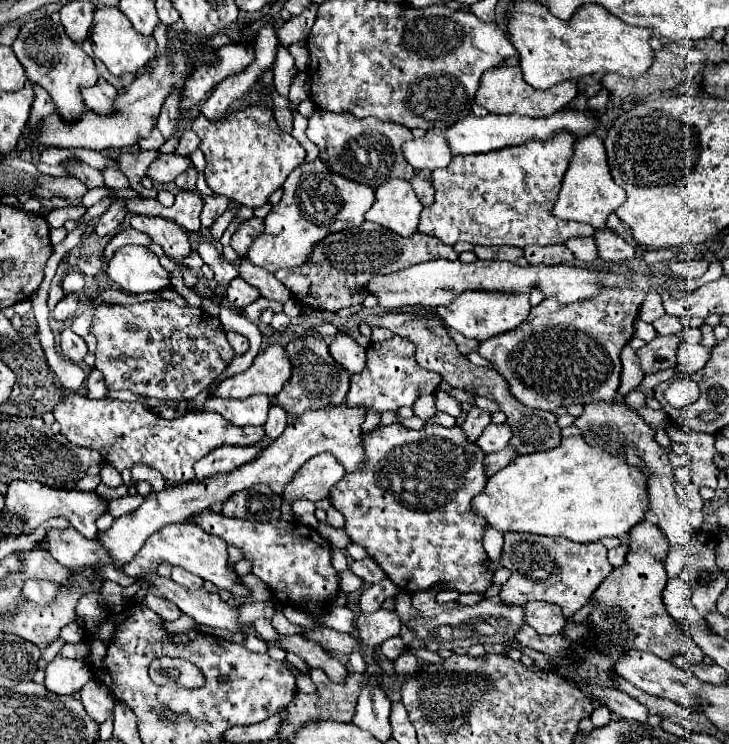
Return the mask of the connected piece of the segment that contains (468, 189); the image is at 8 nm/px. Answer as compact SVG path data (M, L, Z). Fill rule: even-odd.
M559 130L549 140L529 140L519 146L453 158L447 168L433 172L435 200L423 208L419 230L437 236L445 244L469 242L483 246L565 244L577 236L593 236L595 228L581 222L565 222L551 214L561 180L573 156L573 134Z

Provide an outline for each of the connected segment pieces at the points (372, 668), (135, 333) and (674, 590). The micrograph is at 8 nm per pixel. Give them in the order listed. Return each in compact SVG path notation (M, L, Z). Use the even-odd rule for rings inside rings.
M379 608L377 612L373 612L369 616L359 616L355 626L359 630L361 642L365 642L365 646L369 646L369 654L365 654L365 660L367 660L365 674L377 676L379 674L379 666L375 666L373 650L377 646L381 646L381 642L385 642L387 638L399 634L401 618L399 618L399 614L395 610Z
M167 300L155 302L135 302L135 304L115 304L101 306L93 318L91 332L97 338L95 368L105 376L105 386L109 390L131 390L141 396L153 396L159 400L191 400L201 390L205 390L235 356L221 322L217 318L205 318L195 308L181 308Z
M669 578L667 580L667 588L663 594L663 602L667 604L667 612L675 618L675 620L685 620L689 616L691 604L689 604L689 588L681 578Z

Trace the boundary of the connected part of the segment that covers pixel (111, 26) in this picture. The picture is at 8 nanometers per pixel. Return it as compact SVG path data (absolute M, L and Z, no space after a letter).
M105 6L95 10L95 18L93 18L89 38L93 42L95 56L115 76L123 76L123 74L129 74L133 70L143 68L155 56L155 46L157 46L153 36L143 36L137 30L133 30L131 22L119 12L119 8L105 8Z

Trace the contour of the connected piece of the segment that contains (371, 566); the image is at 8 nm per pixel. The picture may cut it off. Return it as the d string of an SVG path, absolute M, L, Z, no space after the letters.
M365 558L365 560L353 562L351 564L351 572L361 576L369 584L377 584L377 582L381 582L385 578L385 572L381 570L381 566L373 558Z

